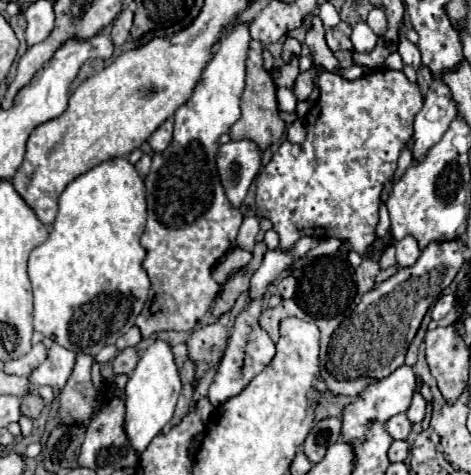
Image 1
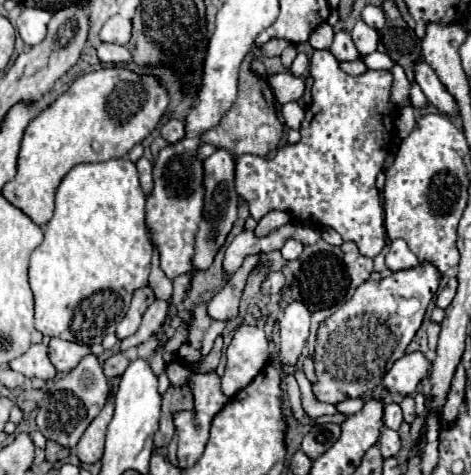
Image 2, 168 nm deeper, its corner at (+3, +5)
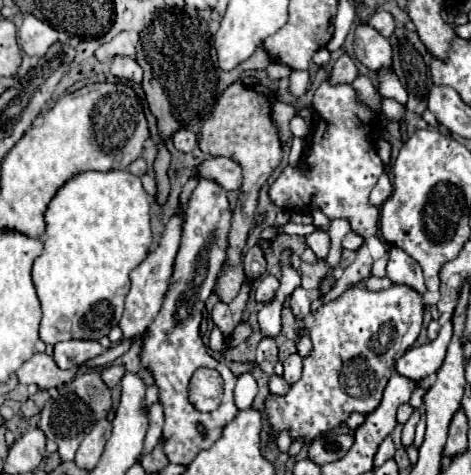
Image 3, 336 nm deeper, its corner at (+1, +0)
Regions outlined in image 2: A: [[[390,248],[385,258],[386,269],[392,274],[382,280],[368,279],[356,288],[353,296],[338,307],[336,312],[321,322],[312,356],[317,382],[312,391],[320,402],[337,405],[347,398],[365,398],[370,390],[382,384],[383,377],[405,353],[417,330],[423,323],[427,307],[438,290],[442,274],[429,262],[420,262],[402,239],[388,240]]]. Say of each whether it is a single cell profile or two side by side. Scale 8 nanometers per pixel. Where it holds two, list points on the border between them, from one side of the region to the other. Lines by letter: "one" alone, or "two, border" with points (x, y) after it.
A: two, border (420, 262), (414, 267), (398, 269), (392, 272)

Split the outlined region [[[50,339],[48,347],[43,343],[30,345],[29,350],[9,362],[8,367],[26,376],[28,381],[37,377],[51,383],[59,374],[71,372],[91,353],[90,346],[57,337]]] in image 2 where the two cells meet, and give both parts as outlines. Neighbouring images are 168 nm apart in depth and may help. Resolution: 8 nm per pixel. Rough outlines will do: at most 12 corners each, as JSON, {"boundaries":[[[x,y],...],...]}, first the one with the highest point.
{"boundaries":[[[57,337],[48,355],[58,374],[71,372],[90,346]],[[43,343],[9,362],[8,367],[44,382],[59,376]]]}

